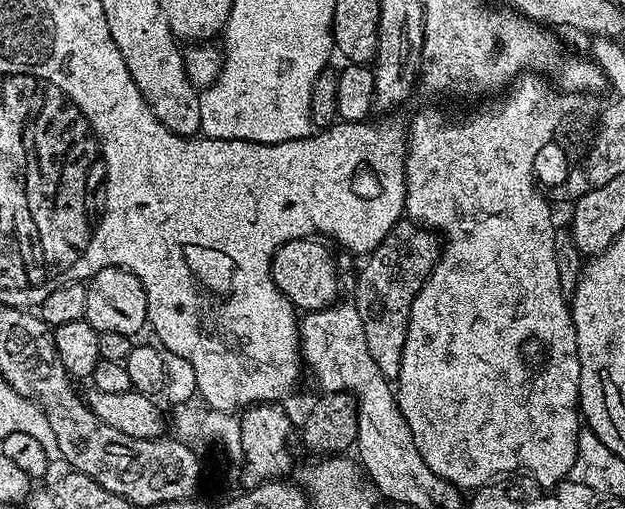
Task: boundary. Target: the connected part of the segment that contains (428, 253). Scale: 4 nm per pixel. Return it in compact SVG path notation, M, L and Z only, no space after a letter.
M401 220L394 228L390 228L382 244L378 244L378 248L363 259L364 267L356 278L354 301L358 308L358 317L362 320L362 329L366 332L366 348L370 350L370 356L374 358L374 364L378 366L380 373L389 380L394 380L400 374L400 361L402 348L406 344L410 308L418 292L431 276L433 268L440 261L441 249L442 242L437 231L429 230L427 226L421 226L411 220Z

